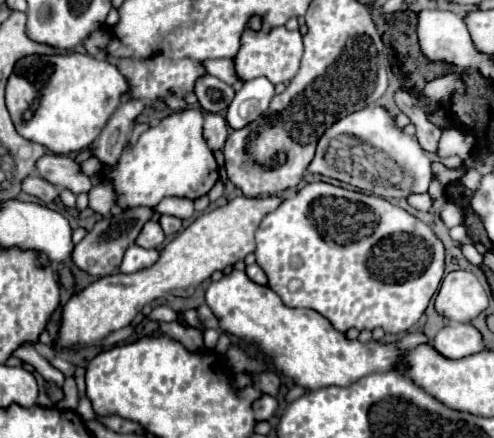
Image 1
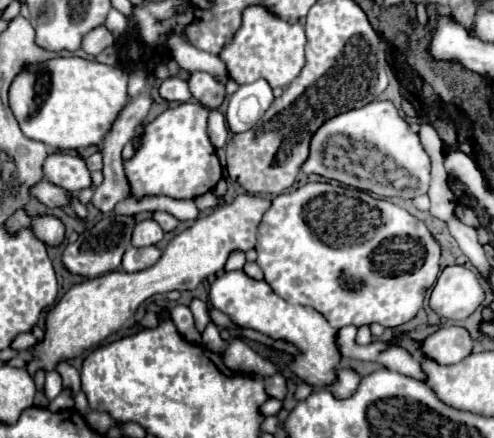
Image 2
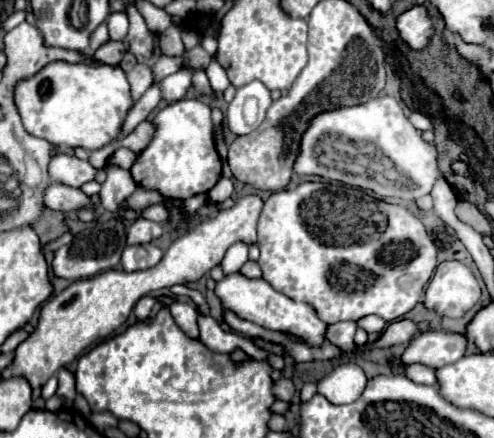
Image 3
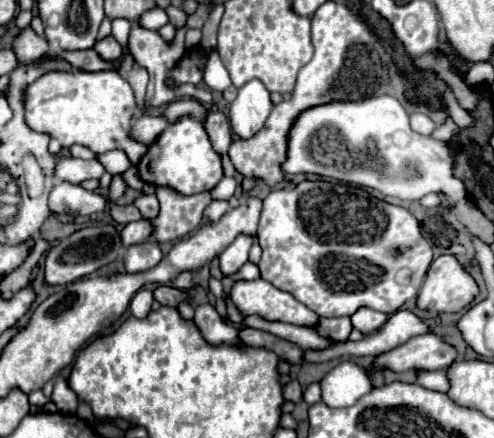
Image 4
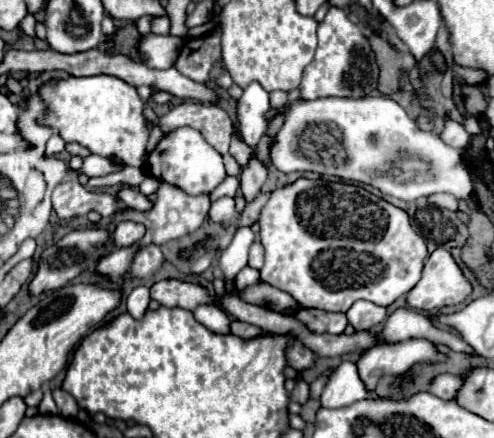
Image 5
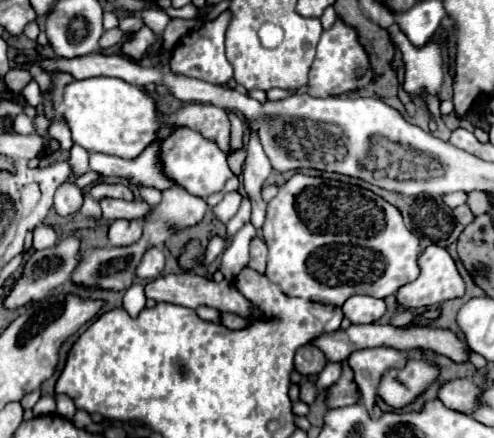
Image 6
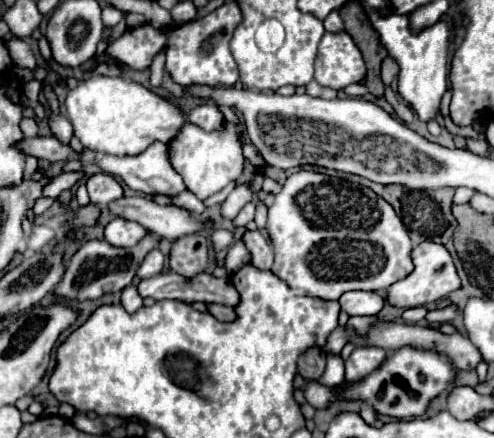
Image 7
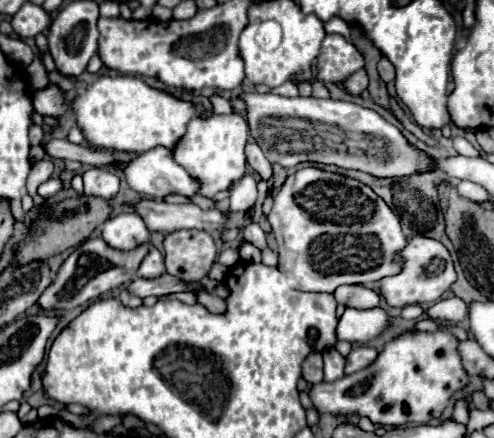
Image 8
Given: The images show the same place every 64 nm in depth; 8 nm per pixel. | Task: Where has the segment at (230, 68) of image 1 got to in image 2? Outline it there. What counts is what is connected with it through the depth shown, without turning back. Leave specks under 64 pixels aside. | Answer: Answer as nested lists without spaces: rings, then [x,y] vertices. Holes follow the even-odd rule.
[[[172,36],[170,48],[172,48],[172,52],[174,52],[176,62],[178,62],[182,68],[186,68],[186,70],[190,70],[190,72],[202,70],[202,72],[208,72],[208,74],[216,74],[216,76],[220,76],[220,78],[224,78],[224,80],[230,80],[228,68],[226,68],[226,64],[224,64],[218,56],[188,46],[180,36]]]

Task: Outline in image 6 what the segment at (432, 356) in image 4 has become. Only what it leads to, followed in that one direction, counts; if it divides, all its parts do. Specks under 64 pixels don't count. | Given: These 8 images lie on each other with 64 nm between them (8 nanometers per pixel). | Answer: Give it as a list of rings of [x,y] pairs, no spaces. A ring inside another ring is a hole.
[[[368,348],[368,350],[358,350],[348,358],[348,364],[354,370],[356,382],[366,382],[366,406],[372,408],[376,400],[376,388],[384,372],[388,368],[404,366],[408,360],[422,356],[420,348],[412,350],[396,350],[396,348]]]

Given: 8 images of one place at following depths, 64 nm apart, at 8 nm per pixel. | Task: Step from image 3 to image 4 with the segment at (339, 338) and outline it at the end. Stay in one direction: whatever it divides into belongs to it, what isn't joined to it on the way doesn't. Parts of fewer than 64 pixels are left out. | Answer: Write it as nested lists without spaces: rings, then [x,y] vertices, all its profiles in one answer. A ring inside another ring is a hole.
[[[320,318],[318,334],[330,336],[332,342],[346,342],[352,332],[350,318]]]

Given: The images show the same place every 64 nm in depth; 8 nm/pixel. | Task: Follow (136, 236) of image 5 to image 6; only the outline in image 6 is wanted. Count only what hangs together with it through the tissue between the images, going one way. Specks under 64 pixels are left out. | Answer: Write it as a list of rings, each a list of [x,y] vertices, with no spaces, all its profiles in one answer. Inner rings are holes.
[[[116,220],[108,232],[112,246],[130,246],[140,236],[142,236],[142,222],[140,220]]]

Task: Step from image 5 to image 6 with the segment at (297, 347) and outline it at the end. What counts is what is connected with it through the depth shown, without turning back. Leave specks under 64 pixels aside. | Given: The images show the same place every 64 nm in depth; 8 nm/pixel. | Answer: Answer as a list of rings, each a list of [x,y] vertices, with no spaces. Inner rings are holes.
[[[304,344],[296,350],[294,356],[294,368],[302,374],[302,376],[316,376],[322,368],[326,366],[326,358],[324,354],[312,346],[312,344]]]

